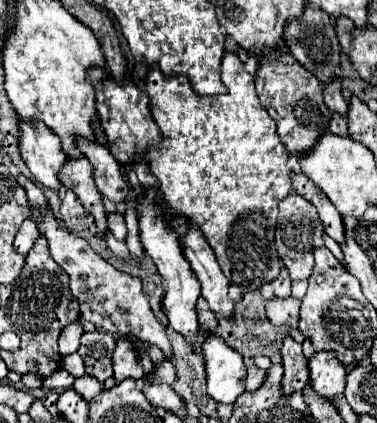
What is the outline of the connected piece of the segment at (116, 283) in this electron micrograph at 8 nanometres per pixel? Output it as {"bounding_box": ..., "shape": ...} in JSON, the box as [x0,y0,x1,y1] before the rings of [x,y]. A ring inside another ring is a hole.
{"bounding_box":[30,206,172,358],"shape":[[[30,206],[30,218],[38,224],[40,234],[48,240],[52,258],[70,276],[70,290],[72,290],[72,296],[80,304],[80,318],[92,322],[96,328],[106,330],[114,338],[126,338],[130,334],[142,342],[154,344],[164,352],[166,358],[170,358],[172,346],[168,342],[164,328],[156,322],[156,318],[148,306],[148,296],[142,292],[140,280],[116,270],[112,264],[102,260],[88,246],[88,242],[84,238],[62,228],[50,208],[40,210],[38,206]]]}

